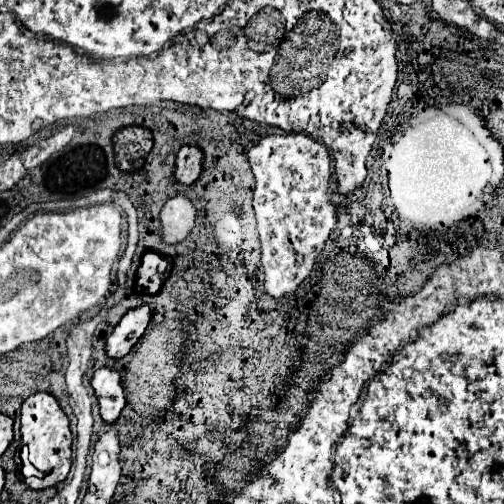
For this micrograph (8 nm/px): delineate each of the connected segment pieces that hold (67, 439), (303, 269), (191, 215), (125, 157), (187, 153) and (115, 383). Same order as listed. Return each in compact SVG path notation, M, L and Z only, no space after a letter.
M38 391L30 395L22 403L22 443L30 449L30 463L44 473L44 477L28 477L24 483L32 489L46 489L66 479L72 467L72 431L70 431L70 419L62 411L58 399L48 391Z
M304 133L268 135L250 149L248 161L258 185L254 211L262 237L266 291L292 293L312 273L314 261L336 225L338 207L330 195L330 153L326 145Z
M178 193L176 197L168 199L160 211L162 223L162 239L166 243L180 243L188 237L188 233L196 225L196 207L194 203Z
M124 127L114 135L114 153L116 153L116 165L122 171L138 171L142 169L146 155L150 153L154 141L152 131L146 127Z
M184 145L176 157L176 179L184 185L192 185L204 169L204 151L198 145Z
M100 367L92 377L92 387L98 397L102 419L108 423L116 421L126 405L120 373L112 367Z

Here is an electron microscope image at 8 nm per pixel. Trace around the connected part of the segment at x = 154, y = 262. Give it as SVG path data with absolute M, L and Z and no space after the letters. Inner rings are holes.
M146 251L142 257L142 265L138 269L136 285L144 289L144 293L158 293L162 283L168 279L172 271L172 259L166 255L160 255L156 251Z

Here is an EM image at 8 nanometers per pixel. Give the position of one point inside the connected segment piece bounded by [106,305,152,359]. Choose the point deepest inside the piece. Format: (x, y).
(132, 326)

